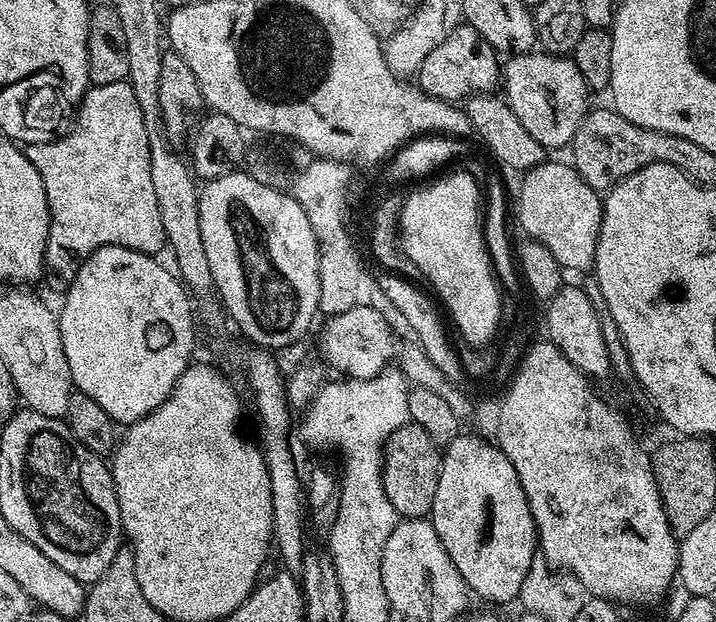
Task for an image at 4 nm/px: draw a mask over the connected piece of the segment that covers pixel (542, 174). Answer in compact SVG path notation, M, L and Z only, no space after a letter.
M545 162L536 168L529 168L523 173L520 184L520 193L514 196L514 216L520 219L520 228L523 235L529 240L542 242L554 258L558 258L560 267L565 270L573 268L576 272L584 272L593 267L596 263L596 247L598 246L598 234L600 233L600 223L604 206L601 193L597 192L587 182L582 179L571 163L551 164Z

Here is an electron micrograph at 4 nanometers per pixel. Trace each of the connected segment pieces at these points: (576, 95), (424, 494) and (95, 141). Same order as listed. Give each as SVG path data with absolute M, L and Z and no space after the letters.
M533 50L513 55L509 60L512 61L509 64L507 61L502 68L502 96L510 110L514 110L514 118L526 126L527 132L545 150L567 149L585 114L590 111L586 78L582 78L578 66L564 54Z
M414 423L403 424L384 444L384 465L382 466L382 486L390 506L394 506L397 517L419 520L427 517L434 506L434 494L438 494L441 449Z
M127 80L122 82L110 82L106 86L92 86L85 92L80 107L76 113L76 119L71 128L62 136L57 136L55 140L45 144L30 144L24 148L26 158L42 174L42 186L46 186L46 202L50 210L50 230L48 231L48 241L46 242L46 254L44 255L44 267L47 279L52 279L54 283L67 286L74 282L74 274L102 246L126 246L130 250L147 252L149 254L159 253L159 248L165 247L166 241L162 230L162 214L158 214L158 198L154 195L154 182L150 178L150 142L146 134L146 122L142 118L142 106L138 106L138 98L134 98L134 90Z

